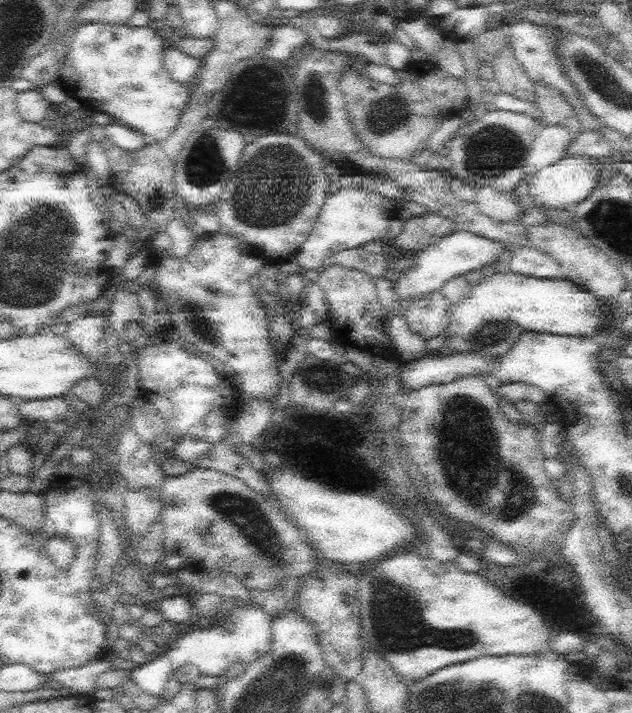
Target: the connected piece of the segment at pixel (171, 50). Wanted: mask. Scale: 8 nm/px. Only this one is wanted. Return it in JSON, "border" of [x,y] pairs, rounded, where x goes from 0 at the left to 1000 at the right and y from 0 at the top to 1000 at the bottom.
{"border":[[[267,62],[258,76],[258,93],[274,112],[280,112],[286,118],[305,118],[321,93],[321,84],[305,81],[305,79],[293,76],[290,70]]]}

